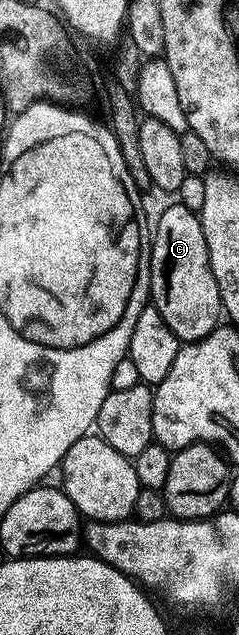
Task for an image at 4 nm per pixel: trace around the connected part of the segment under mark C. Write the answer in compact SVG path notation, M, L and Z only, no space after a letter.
M172 202L160 214L159 225L153 228L149 296L169 330L181 342L200 340L220 327L223 303L217 278L213 278L203 227L198 215L178 202Z

